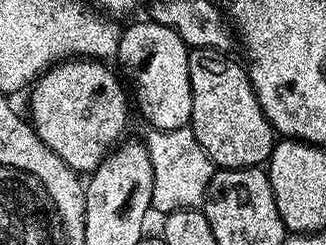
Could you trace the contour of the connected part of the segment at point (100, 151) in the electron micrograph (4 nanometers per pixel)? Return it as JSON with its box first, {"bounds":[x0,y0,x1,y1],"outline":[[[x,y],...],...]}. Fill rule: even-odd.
{"bounds":[28,59,130,173],"outline":[[[66,59],[49,67],[30,87],[32,96],[28,99],[28,111],[32,114],[30,122],[33,129],[66,165],[79,173],[95,171],[96,166],[125,138],[130,95],[124,92],[119,77],[108,67],[111,66],[95,59]]]}

